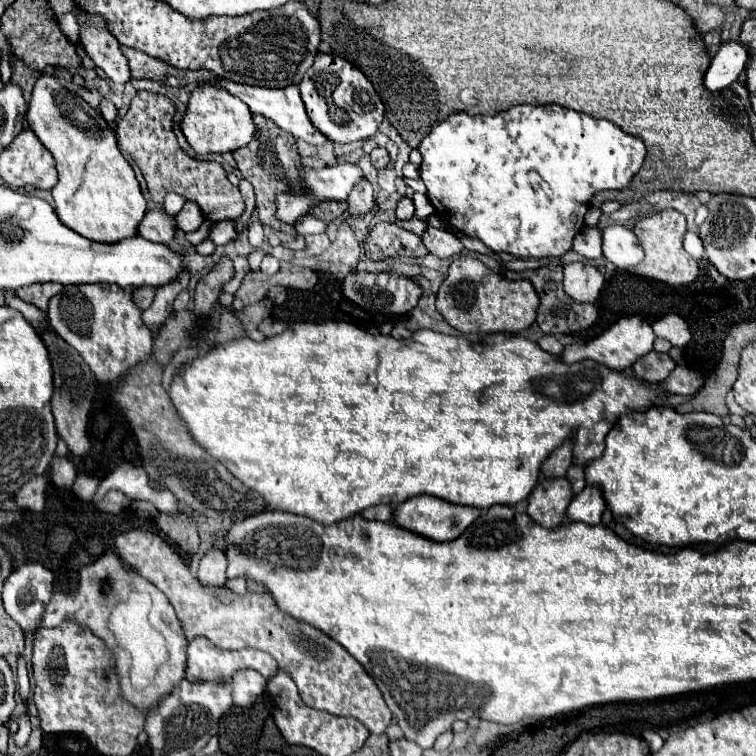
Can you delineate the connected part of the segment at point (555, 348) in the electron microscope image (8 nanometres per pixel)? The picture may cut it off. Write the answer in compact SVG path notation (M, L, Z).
M543 336L543 338L539 340L539 346L541 346L543 350L551 352L551 354L561 354L561 352L563 352L563 344L561 344L555 336Z

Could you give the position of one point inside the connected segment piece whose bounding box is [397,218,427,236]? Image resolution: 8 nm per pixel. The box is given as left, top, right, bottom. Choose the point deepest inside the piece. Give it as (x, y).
(416, 226)

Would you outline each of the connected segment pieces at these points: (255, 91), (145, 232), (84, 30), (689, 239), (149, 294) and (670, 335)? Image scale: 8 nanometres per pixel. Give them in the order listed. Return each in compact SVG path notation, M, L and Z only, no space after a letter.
M221 80L219 86L223 86L225 90L229 90L233 96L241 98L249 106L249 110L253 114L263 114L263 116L271 118L279 128L287 130L297 140L305 140L305 142L309 142L313 146L323 146L325 142L329 142L329 138L323 132L319 132L309 122L309 116L305 112L305 104L303 104L303 100L299 96L299 88L297 86L287 86L287 88L275 88L275 90L271 90L271 88L259 88L259 86L245 86L245 84L229 82L229 80Z
M161 208L147 212L147 216L143 218L143 222L139 226L139 236L143 236L145 240L151 240L151 242L161 242L161 244L171 242L175 238L175 232L177 232L175 216L167 214Z
M75 10L75 14L81 24L81 40L83 40L85 52L107 74L111 82L115 84L129 82L131 80L129 62L123 56L121 46L113 38L113 34L105 32L105 20L89 18L87 14L81 14L81 10Z
M685 232L685 236L683 236L683 248L685 248L695 260L703 258L703 254L705 254L703 242L701 242L701 238L699 238L695 232Z
M138 287L133 291L133 301L142 310L148 309L155 296L155 289L151 287Z
M667 314L667 316L659 318L659 320L655 320L653 328L655 328L657 338L669 340L673 346L688 347L692 342L689 324L677 314Z

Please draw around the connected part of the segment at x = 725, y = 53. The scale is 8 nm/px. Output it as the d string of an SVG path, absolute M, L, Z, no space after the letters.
M725 42L713 56L705 74L705 88L711 92L731 86L747 64L747 50L737 42Z

